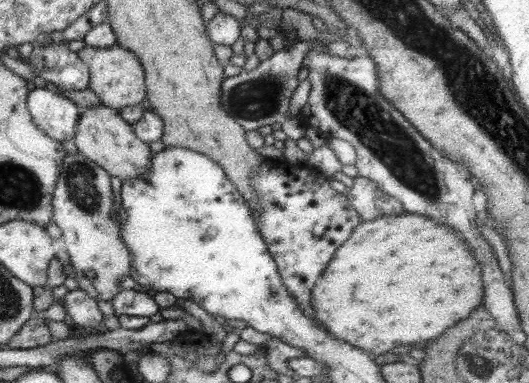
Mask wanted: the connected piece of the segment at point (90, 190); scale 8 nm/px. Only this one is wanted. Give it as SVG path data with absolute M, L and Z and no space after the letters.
M81 151L67 153L60 177L52 190L53 221L60 227L80 289L94 299L110 301L122 290L121 279L129 274L132 256L120 235L119 215L114 217L111 175Z

